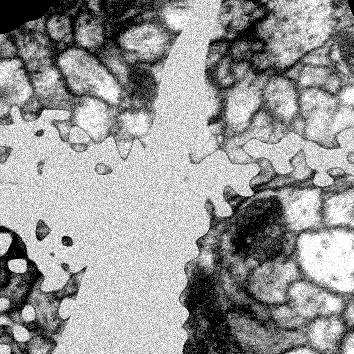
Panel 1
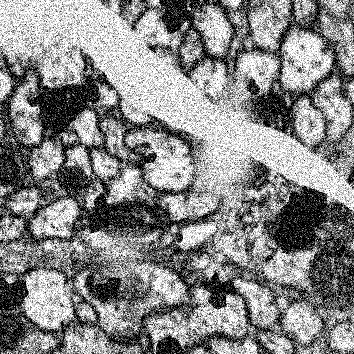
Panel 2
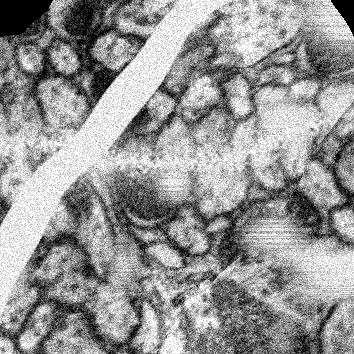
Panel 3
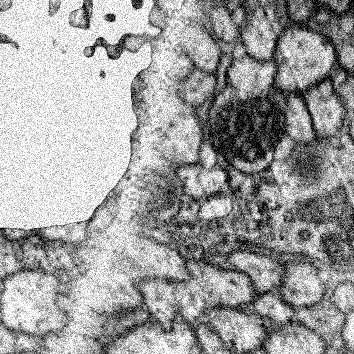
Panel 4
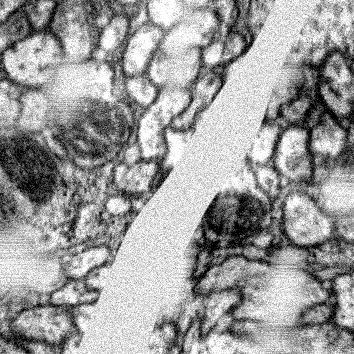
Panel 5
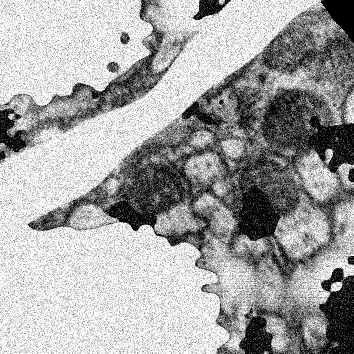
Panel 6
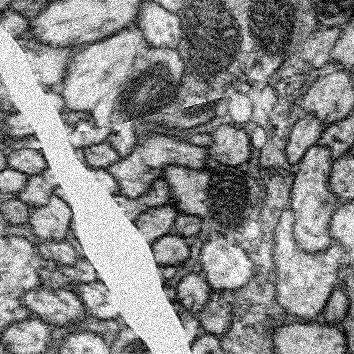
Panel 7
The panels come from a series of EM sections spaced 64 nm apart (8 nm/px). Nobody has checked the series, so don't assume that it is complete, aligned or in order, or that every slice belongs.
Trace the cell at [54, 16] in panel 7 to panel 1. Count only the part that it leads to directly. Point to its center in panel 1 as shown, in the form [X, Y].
[334, 261]

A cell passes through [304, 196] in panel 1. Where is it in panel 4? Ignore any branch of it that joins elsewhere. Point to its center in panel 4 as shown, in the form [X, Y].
[248, 118]

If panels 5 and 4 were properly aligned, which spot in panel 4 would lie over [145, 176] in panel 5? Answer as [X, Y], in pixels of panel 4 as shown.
[192, 179]

